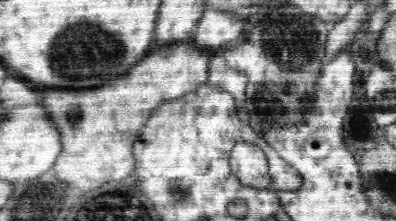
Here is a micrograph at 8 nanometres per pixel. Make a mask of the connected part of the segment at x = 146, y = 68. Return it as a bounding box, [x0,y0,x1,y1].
[39,42,212,192]

